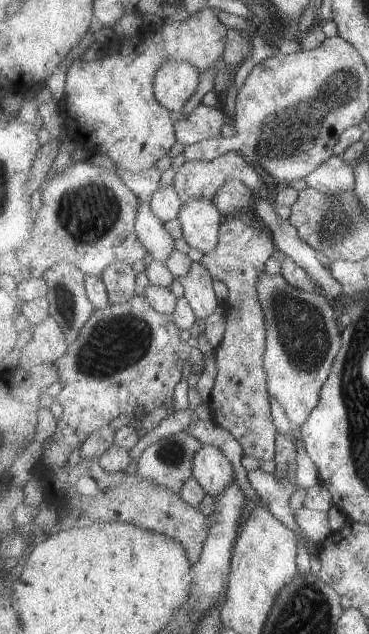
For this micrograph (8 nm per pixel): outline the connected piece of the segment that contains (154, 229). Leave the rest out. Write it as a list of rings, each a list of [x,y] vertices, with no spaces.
[[[141,201],[137,229],[140,239],[148,248],[150,259],[167,263],[176,251],[175,237],[153,210],[152,203]]]

